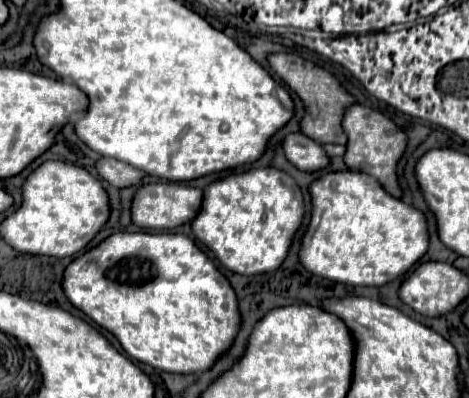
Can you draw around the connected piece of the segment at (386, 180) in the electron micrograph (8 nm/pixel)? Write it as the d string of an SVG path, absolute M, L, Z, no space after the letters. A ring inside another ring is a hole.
M355 104L353 108L347 110L345 120L343 120L343 128L349 136L345 164L357 172L365 172L365 174L375 176L391 194L401 196L403 190L397 180L397 164L407 148L407 134L393 120L389 120L385 114L381 114L379 110L359 106L359 104Z

